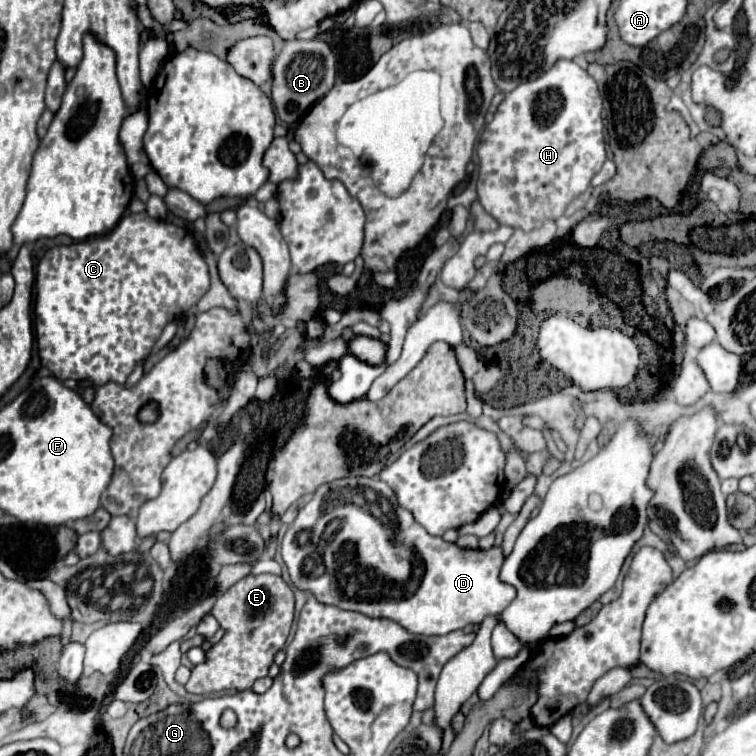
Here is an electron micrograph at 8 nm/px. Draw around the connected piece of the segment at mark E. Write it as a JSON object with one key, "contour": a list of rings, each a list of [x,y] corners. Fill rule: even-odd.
{"contour":[[[247,575],[227,589],[211,609],[225,635],[215,643],[203,663],[191,669],[185,689],[195,695],[217,693],[223,689],[251,689],[251,685],[267,677],[277,651],[283,649],[293,623],[293,589],[279,575]]]}

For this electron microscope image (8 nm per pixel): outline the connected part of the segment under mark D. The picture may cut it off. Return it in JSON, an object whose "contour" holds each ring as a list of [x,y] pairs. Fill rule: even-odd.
{"contour":[[[347,477],[319,487],[313,499],[299,509],[297,519],[289,525],[281,543],[281,555],[293,585],[311,591],[321,603],[359,611],[367,617],[385,617],[399,623],[409,633],[419,635],[447,635],[469,623],[479,625],[487,615],[501,613],[515,599],[515,589],[499,583],[499,569],[503,563],[501,547],[491,547],[487,551],[461,549],[441,537],[431,537],[419,523],[415,523],[407,509],[397,505],[395,493],[379,477]],[[417,565],[421,565],[423,575],[417,585],[409,589]]]}

